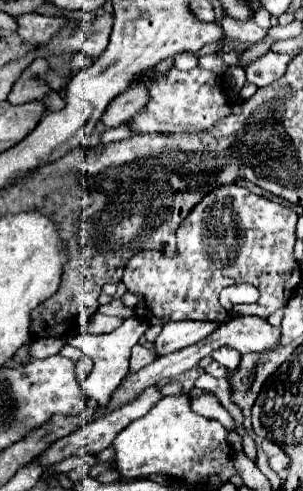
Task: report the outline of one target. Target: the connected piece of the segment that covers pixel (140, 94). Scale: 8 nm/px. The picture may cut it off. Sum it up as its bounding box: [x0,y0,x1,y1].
[102,83,150,127]

